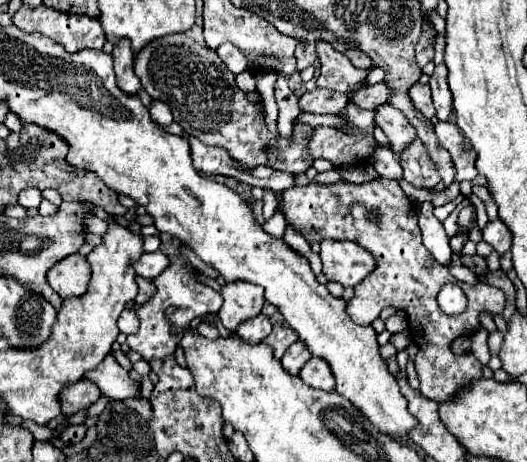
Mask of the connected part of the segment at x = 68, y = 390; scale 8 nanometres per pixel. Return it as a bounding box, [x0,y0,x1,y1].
[59,380,101,416]

